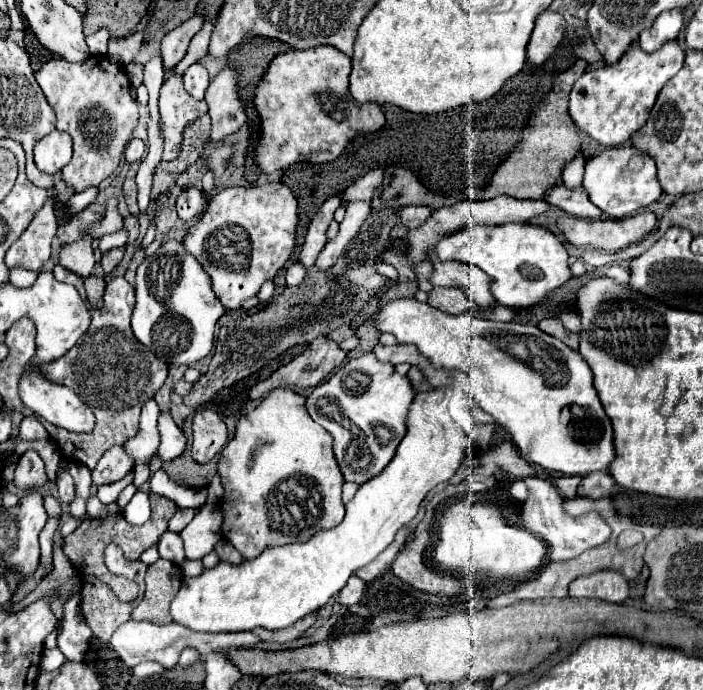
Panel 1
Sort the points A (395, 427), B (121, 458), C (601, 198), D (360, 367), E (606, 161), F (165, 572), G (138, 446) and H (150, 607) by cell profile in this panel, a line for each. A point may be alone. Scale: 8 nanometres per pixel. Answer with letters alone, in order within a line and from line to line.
A D
B
C E
F H
G

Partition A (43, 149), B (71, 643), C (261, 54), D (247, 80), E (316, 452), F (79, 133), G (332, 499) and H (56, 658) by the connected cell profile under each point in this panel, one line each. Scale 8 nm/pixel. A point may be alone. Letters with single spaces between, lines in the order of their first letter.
A
B
C D
E G
F
H

